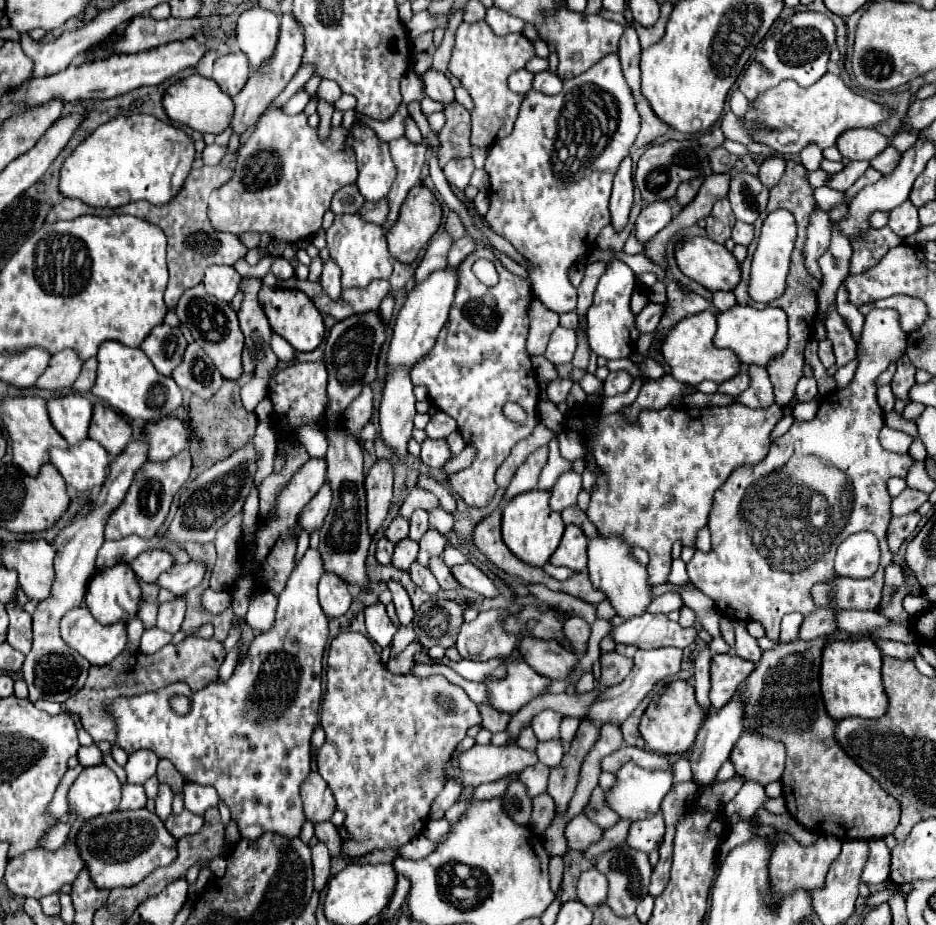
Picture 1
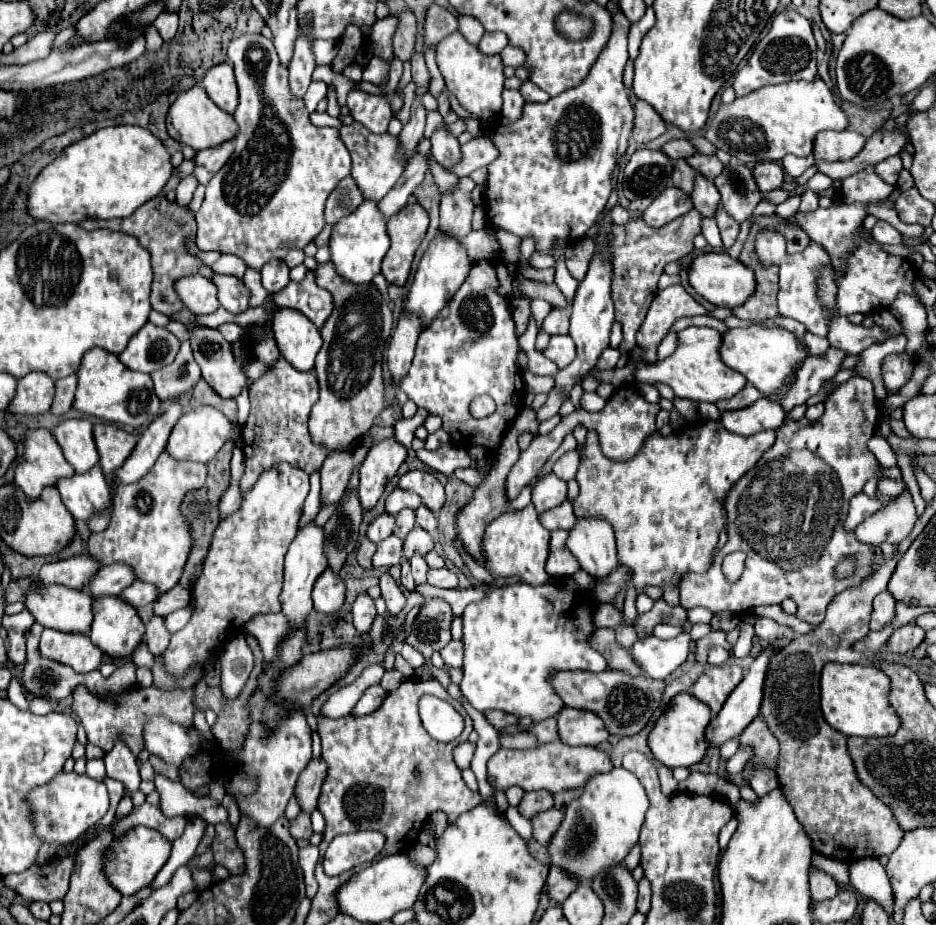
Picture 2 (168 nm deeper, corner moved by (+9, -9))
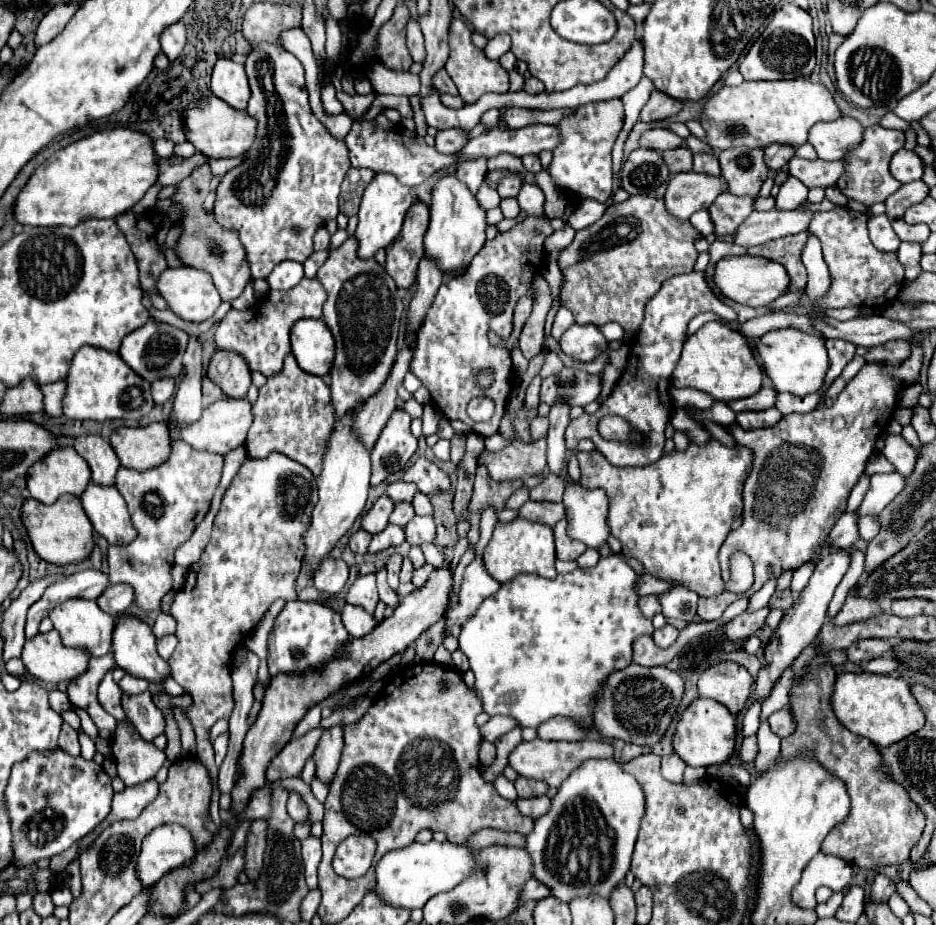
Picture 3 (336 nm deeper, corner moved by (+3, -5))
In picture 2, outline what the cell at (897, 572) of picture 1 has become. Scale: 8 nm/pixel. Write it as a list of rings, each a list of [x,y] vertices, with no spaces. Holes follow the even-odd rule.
[[[884,590],[882,594],[878,594],[874,598],[874,610],[870,616],[870,630],[882,630],[886,628],[886,624],[890,624],[896,618],[896,606],[894,606],[894,598],[890,598],[890,594]]]

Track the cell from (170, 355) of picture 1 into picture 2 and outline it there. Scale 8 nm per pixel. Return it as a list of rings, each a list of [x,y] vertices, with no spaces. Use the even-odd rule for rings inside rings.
[[[148,322],[130,340],[130,344],[118,358],[130,370],[152,374],[154,370],[160,370],[162,366],[174,362],[178,348],[180,340],[174,334],[170,334],[166,328]]]

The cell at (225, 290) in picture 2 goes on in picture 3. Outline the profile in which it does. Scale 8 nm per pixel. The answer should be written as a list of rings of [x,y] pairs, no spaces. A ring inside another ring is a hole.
[[[208,164],[198,166],[182,184],[178,184],[178,192],[172,196],[172,202],[182,204],[182,208],[184,208],[184,212],[182,212],[184,232],[178,240],[176,250],[184,264],[208,272],[214,280],[218,294],[222,296],[222,300],[232,302],[242,294],[246,280],[250,278],[250,270],[248,270],[248,264],[244,258],[244,248],[240,246],[240,240],[236,238],[236,234],[224,230],[222,226],[216,226],[216,222],[212,222],[212,214],[206,214],[202,210],[202,202],[210,192],[210,180],[212,180],[210,166]]]

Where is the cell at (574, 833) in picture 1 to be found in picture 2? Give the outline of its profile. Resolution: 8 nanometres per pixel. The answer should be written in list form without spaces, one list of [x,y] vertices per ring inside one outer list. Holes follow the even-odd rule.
[[[550,808],[550,810],[544,810],[544,814],[538,814],[534,816],[532,820],[532,830],[534,830],[534,838],[540,842],[540,844],[548,844],[554,830],[560,826],[562,822],[562,812],[558,808]]]

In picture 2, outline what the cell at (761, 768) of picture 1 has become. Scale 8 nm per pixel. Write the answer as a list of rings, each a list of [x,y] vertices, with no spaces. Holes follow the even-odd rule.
[[[756,716],[752,720],[752,724],[740,734],[740,744],[754,746],[754,758],[752,762],[744,768],[744,780],[748,780],[752,776],[752,766],[756,762],[762,762],[768,768],[776,768],[776,758],[778,758],[778,740],[774,738],[774,734],[770,734],[770,728],[766,726],[766,722],[762,722],[762,716]]]

